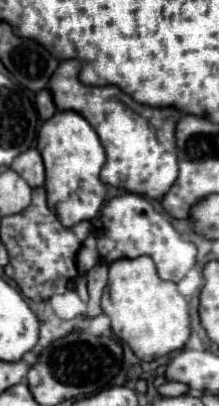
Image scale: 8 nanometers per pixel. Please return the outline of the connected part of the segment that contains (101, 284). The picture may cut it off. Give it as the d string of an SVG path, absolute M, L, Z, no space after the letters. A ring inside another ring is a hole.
M99 262L93 270L87 272L87 286L89 286L89 316L103 314L101 308L101 294L107 286L107 264Z

